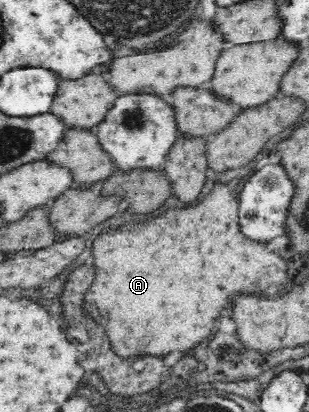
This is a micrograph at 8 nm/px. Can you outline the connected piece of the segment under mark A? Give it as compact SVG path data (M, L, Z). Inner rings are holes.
M224 184L220 185L222 187L214 187L208 197L194 207L170 209L146 225L128 231L106 231L95 237L92 245L94 283L88 287L82 305L92 317L94 307L98 309L98 315L102 315L98 323L106 329L112 351L122 359L144 353L164 357L168 351L190 351L212 333L212 325L230 295L260 293L272 285L286 283L286 263L276 253L264 253L262 243L240 235L236 199Z

